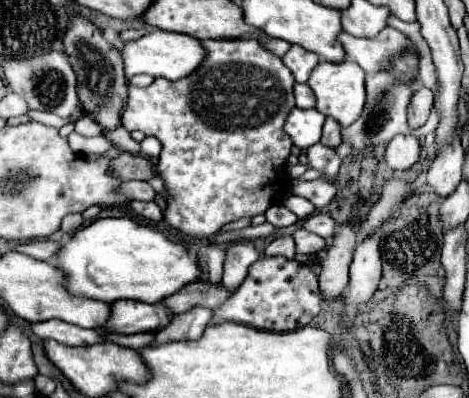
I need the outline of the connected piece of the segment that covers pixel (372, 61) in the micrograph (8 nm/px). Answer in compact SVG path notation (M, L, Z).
M389 26L373 38L355 38L347 32L341 32L337 38L345 48L347 58L359 64L367 74L375 74L383 66L389 66L391 58L401 54L409 42L405 34Z

